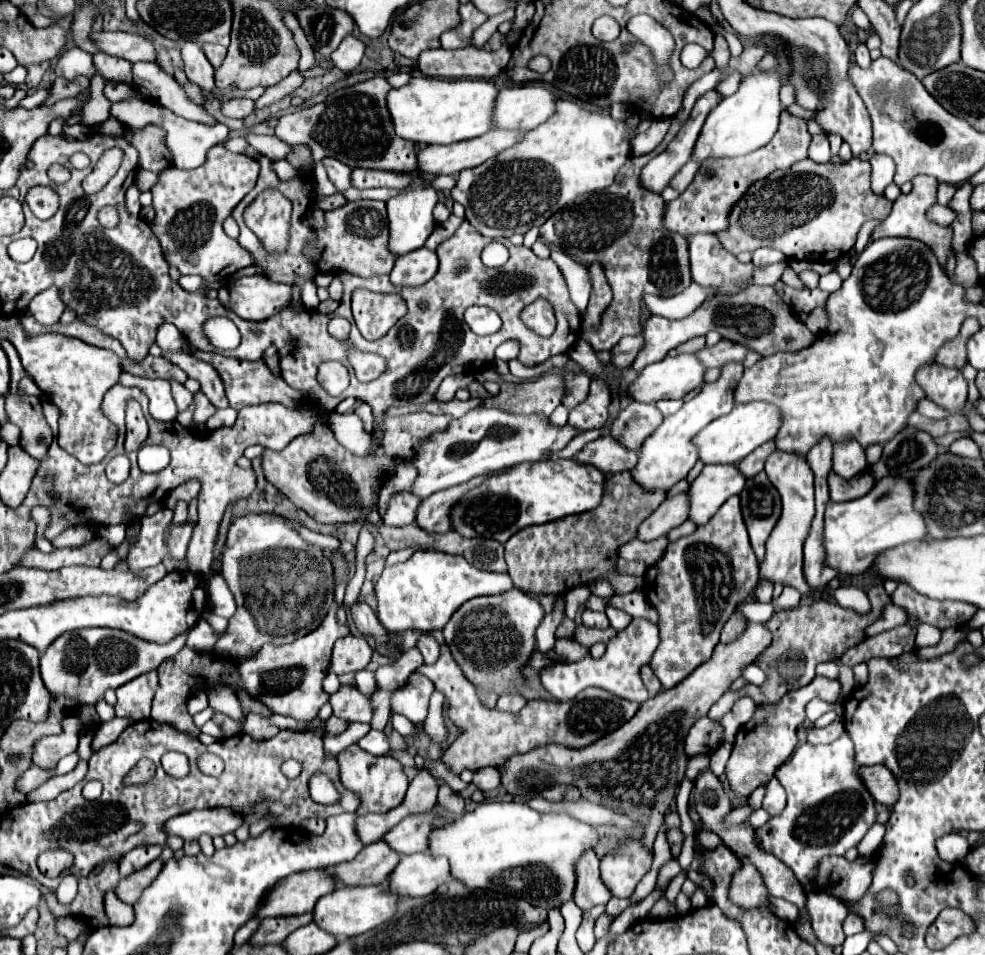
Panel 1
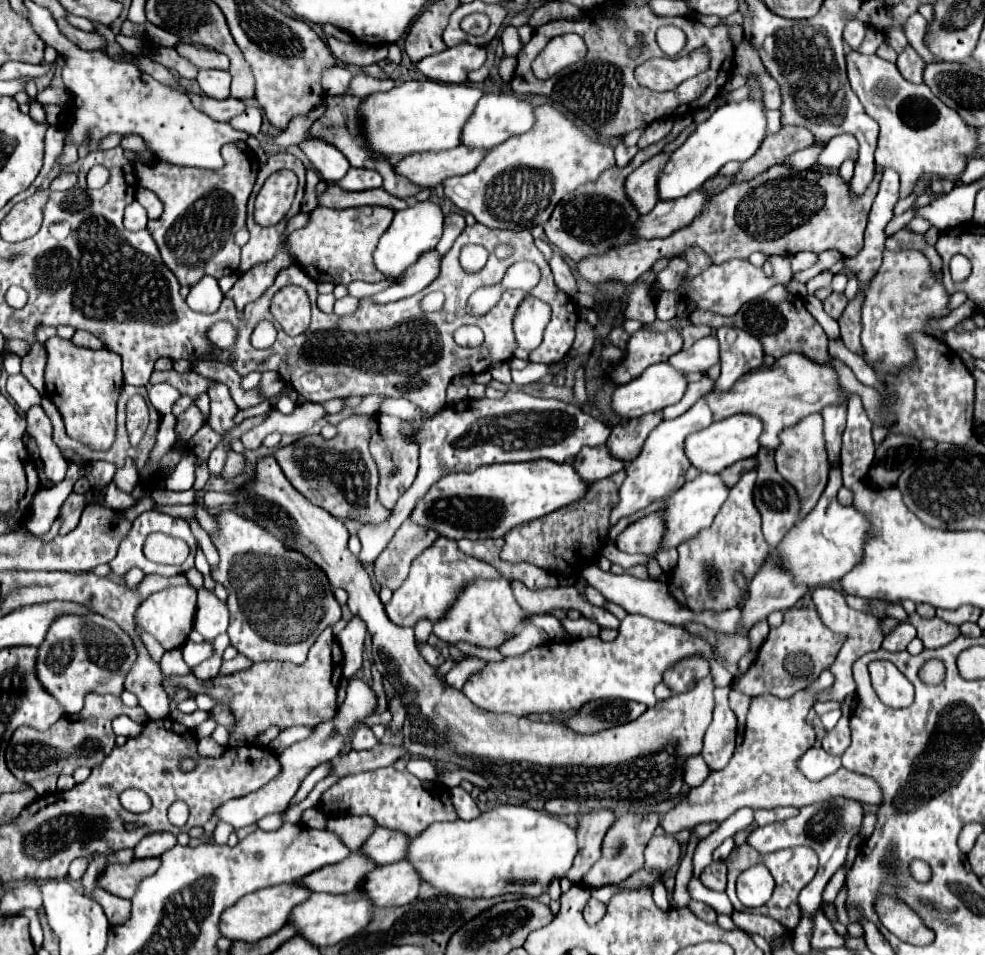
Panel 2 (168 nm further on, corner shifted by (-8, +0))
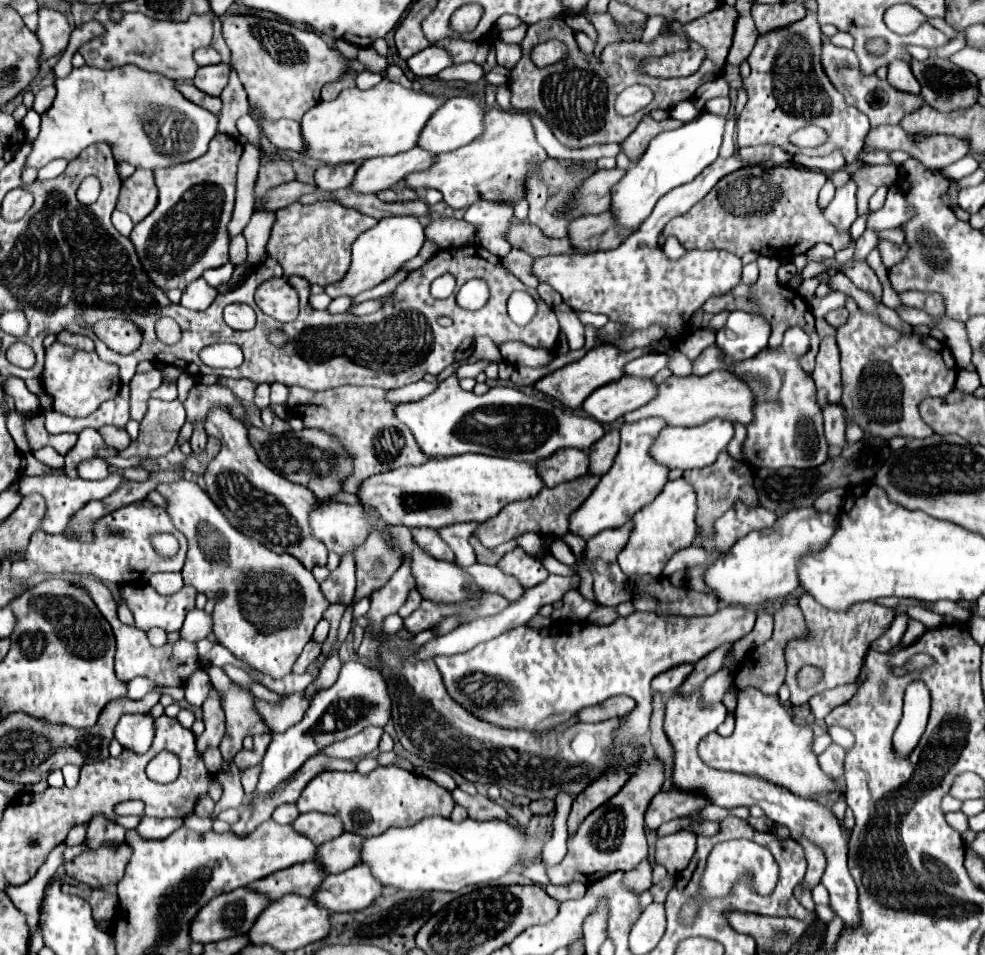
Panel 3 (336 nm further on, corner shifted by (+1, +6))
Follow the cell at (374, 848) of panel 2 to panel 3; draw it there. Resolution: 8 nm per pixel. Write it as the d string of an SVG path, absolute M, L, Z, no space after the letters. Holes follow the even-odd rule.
M342 833L338 839L320 845L320 853L316 853L316 861L328 869L328 875L340 873L356 865L360 859L362 837L356 833Z

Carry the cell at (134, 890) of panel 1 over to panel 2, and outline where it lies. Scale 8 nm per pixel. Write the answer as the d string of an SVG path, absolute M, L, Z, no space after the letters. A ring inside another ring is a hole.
M157 857L133 859L129 865L109 865L99 879L99 887L117 897L131 899L137 891L137 883L153 875L159 869L159 865L161 861Z

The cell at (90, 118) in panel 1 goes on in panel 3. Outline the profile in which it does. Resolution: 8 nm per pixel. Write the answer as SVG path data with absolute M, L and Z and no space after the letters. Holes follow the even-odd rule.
M55 159L38 171L37 180L54 179L65 171L67 165L68 162L65 159Z

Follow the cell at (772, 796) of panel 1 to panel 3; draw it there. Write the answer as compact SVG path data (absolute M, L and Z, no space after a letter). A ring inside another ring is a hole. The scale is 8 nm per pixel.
M700 689L694 691L690 697L682 695L672 695L666 703L666 717L664 717L664 733L668 735L668 741L674 749L674 767L672 767L672 783L678 789L684 791L694 791L700 793L708 803L714 803L724 809L740 807L740 805L758 805L764 809L766 817L774 823L786 825L796 837L808 837L812 843L816 843L820 849L824 849L826 855L826 871L820 883L828 889L830 893L830 907L842 917L844 925L856 925L860 919L858 913L858 891L854 885L854 879L848 873L846 865L846 855L848 855L848 843L846 843L846 831L842 827L842 821L834 817L830 807L820 803L818 799L810 797L800 797L796 793L790 793L782 785L772 785L772 781L764 781L764 777L752 777L752 775L742 775L742 773L732 773L732 771L714 771L706 767L698 753L698 741L706 737L708 733L716 731L718 725L726 719L726 707L722 703L716 705L702 705L700 703Z

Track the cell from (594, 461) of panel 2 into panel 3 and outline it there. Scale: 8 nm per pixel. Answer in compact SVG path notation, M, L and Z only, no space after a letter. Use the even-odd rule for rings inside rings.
M558 449L550 457L536 463L540 469L540 477L548 487L556 487L558 483L578 479L588 473L588 453L580 449Z

